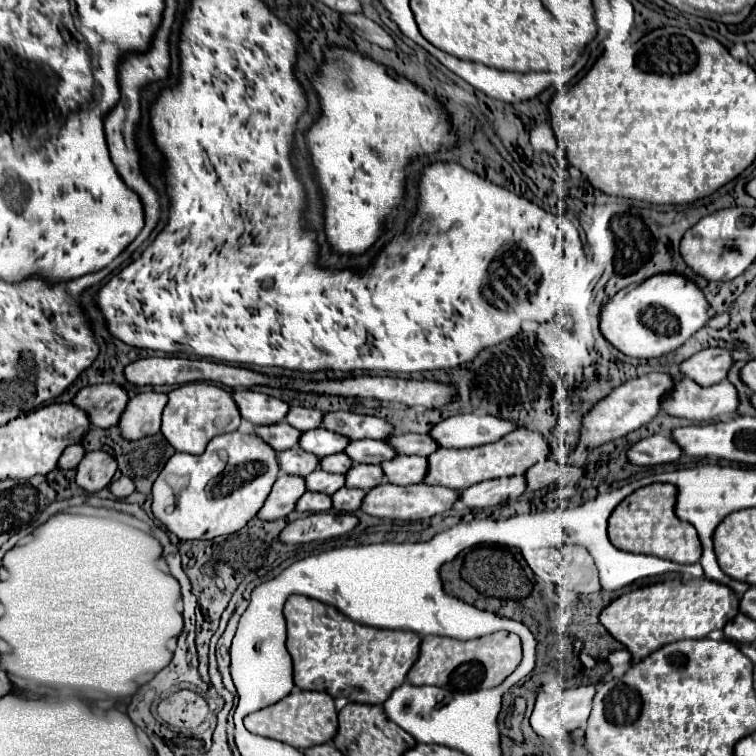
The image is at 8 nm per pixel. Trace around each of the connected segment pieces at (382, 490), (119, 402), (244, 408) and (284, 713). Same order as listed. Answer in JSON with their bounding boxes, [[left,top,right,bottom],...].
[[361,483,459,521],[71,383,129,429],[231,389,289,425],[243,691,337,749]]

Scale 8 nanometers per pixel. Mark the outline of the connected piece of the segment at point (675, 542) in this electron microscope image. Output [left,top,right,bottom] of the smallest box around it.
[609,483,701,563]

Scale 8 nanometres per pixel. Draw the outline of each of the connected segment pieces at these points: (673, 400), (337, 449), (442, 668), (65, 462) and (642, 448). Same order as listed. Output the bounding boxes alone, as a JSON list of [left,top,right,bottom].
[[661,379,737,421],[299,427,349,457],[407,631,521,693],[57,443,85,469],[627,435,681,465]]

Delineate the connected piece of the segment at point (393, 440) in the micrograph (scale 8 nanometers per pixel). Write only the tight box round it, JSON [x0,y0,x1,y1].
[387,433,439,457]

